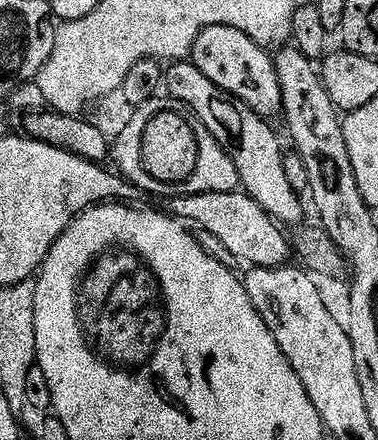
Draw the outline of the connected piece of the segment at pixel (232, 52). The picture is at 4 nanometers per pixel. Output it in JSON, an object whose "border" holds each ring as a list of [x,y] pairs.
{"border":[[[224,25],[203,29],[191,49],[190,60],[201,71],[201,75],[205,75],[205,79],[217,83],[221,91],[245,103],[257,115],[275,119],[282,114],[283,96],[281,83],[277,79],[274,56],[253,43],[253,39],[245,35],[245,31],[237,31]]]}

